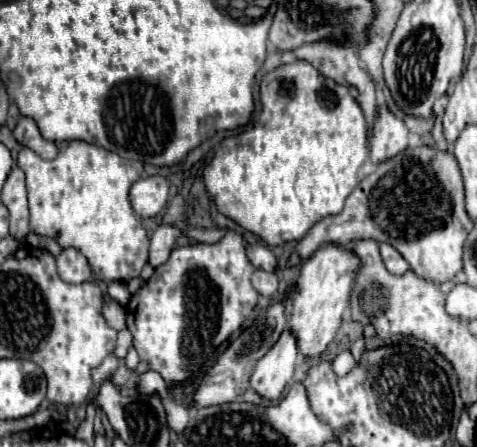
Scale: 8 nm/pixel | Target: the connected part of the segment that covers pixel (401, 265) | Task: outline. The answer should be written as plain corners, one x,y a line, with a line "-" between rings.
380,243
380,255
384,259
386,269
390,273
394,273
394,275
402,275
402,273
406,273
410,269
408,261
392,245
388,245
388,243

